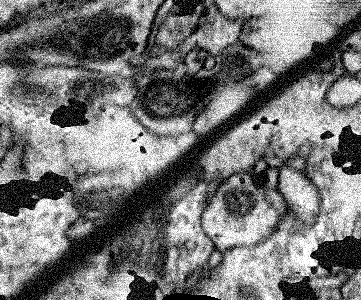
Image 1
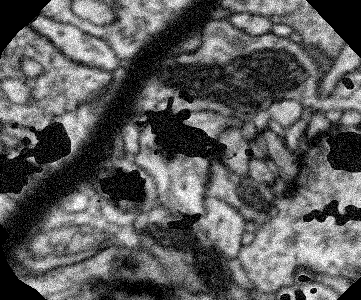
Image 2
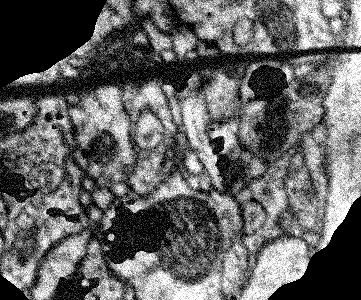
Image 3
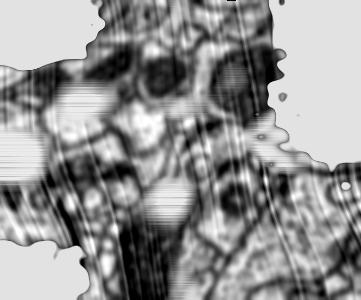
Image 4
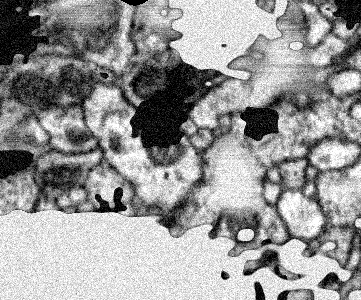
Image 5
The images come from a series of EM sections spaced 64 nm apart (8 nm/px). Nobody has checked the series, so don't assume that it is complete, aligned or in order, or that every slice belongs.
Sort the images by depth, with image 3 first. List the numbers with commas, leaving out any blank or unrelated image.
3, 4, 2, 1, 5

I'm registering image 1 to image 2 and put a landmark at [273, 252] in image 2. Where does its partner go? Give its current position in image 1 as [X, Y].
[45, 167]

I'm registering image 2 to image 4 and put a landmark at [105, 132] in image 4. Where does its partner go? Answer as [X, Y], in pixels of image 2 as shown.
[202, 195]

